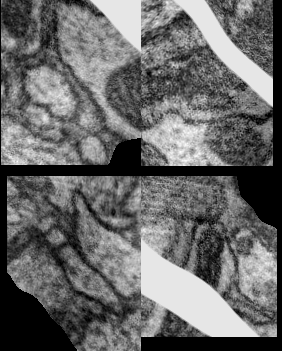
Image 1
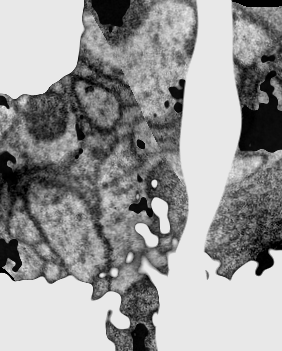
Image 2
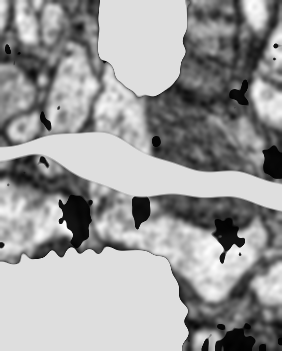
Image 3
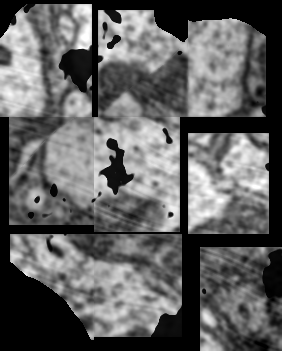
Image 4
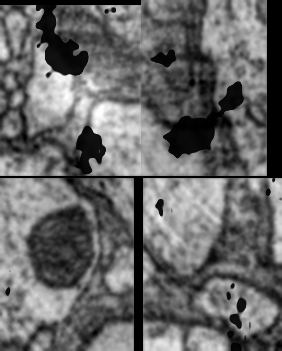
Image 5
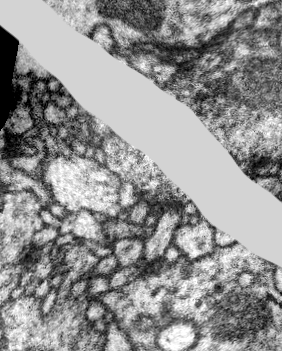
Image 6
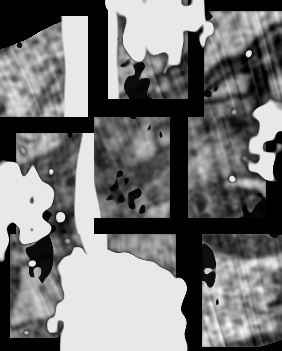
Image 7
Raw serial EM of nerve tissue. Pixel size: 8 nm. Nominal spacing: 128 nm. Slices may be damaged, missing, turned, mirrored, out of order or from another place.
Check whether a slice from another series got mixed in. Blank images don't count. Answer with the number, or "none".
6

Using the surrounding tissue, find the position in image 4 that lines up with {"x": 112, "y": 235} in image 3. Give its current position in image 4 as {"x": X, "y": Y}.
{"x": 141, "y": 120}

